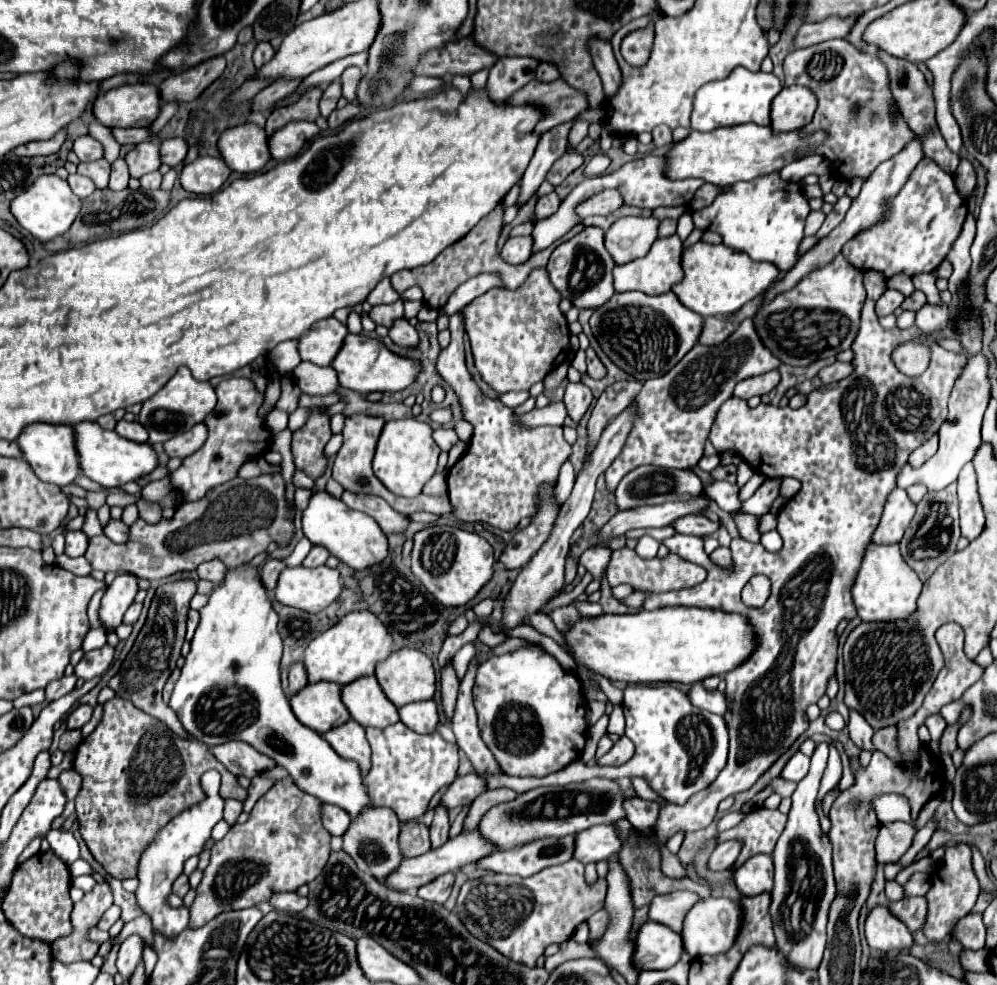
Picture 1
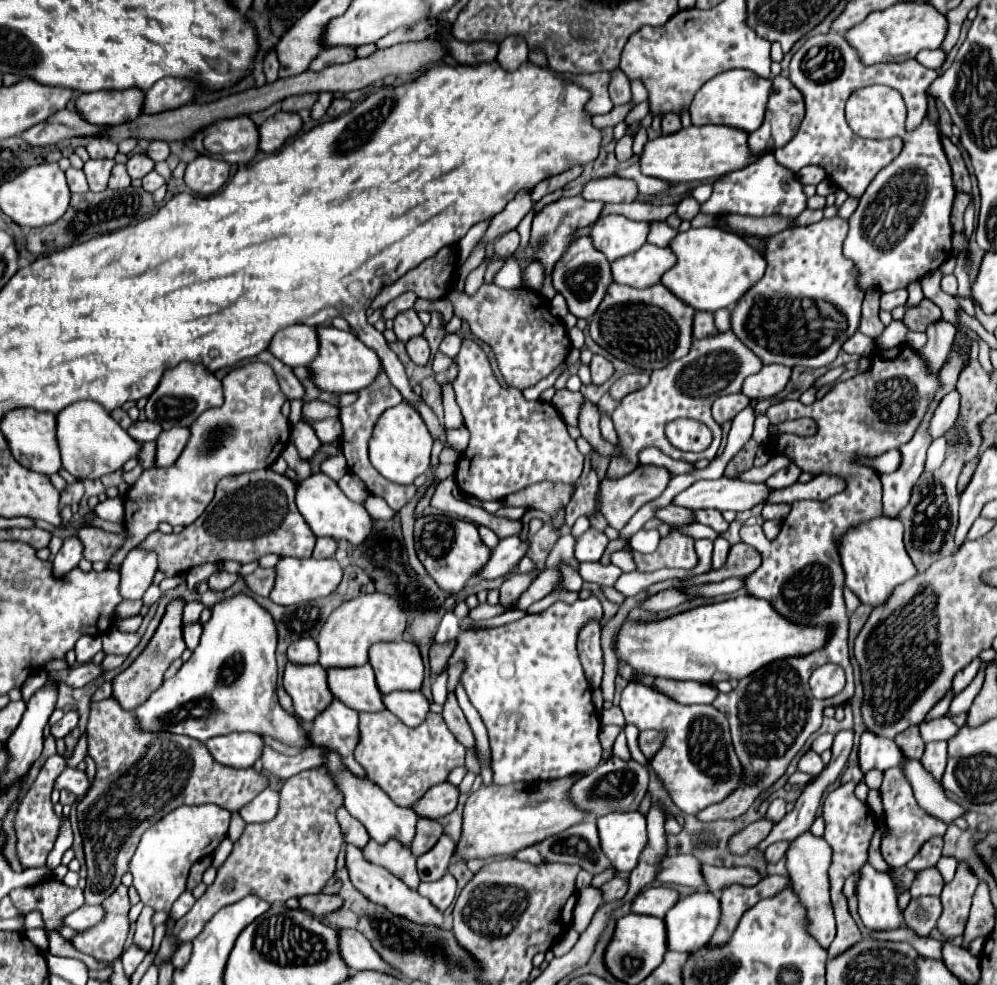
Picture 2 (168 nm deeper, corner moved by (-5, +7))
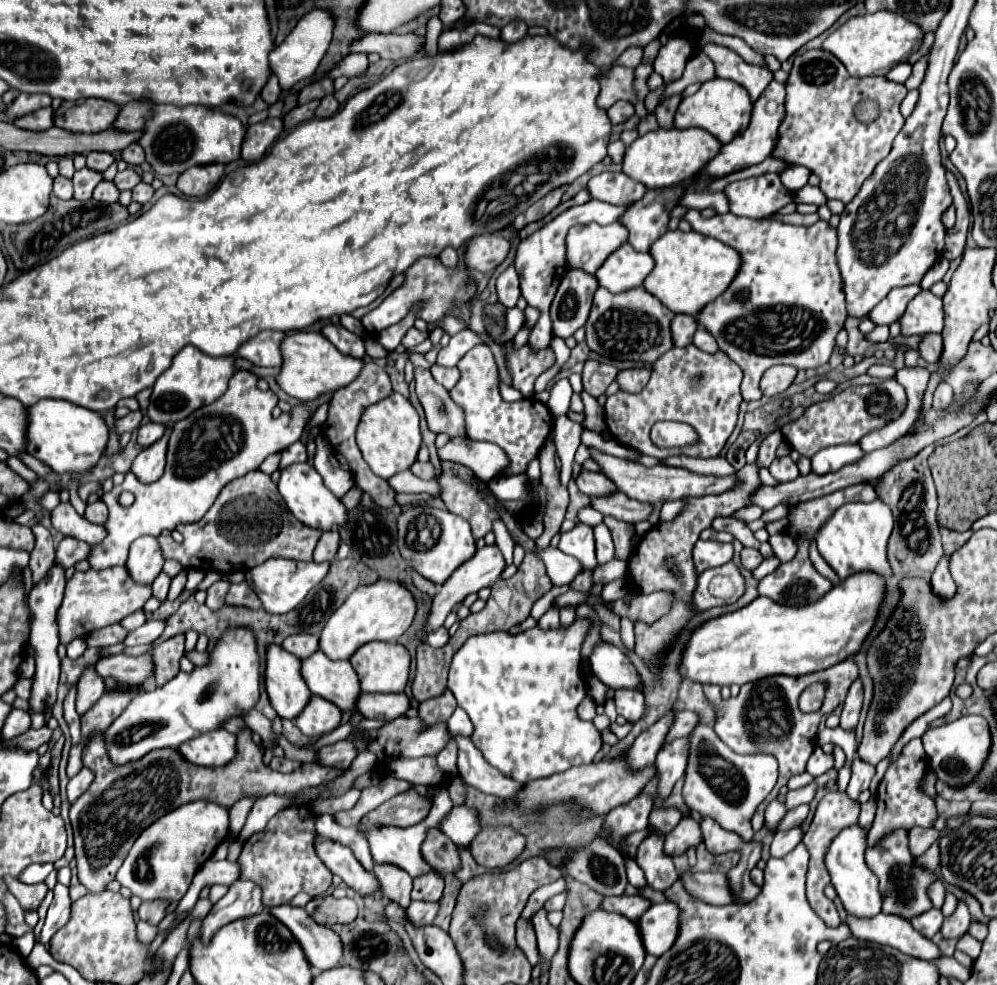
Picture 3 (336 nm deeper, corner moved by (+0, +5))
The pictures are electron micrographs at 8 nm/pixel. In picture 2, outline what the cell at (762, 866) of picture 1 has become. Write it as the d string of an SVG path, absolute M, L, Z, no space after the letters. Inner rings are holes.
M777 841L777 843L769 845L769 847L765 849L767 861L769 861L769 863L777 863L779 859L783 859L783 857L785 857L785 849L787 849L787 843L789 843L789 841Z

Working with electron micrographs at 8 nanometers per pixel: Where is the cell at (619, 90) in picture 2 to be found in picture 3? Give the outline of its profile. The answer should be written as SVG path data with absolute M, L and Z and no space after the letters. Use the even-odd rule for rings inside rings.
M618 101L608 109L608 117L612 123L622 123L632 115L634 115L634 107L630 101Z

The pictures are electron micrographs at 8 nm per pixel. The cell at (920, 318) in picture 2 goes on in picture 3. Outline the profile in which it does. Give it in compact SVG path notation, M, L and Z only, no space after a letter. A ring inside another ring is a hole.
M924 333L924 335L920 335L918 353L920 353L920 357L924 361L936 363L940 351L942 351L942 335L940 333Z

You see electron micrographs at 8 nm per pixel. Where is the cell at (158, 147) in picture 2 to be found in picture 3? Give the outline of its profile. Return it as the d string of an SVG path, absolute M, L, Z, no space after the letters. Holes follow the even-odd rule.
M132 143L130 147L126 147L122 151L122 159L128 163L128 165L144 165L146 163L146 153L144 149L140 147L140 143Z

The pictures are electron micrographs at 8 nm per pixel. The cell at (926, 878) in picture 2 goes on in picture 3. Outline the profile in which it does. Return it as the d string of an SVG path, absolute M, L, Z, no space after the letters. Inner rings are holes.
M936 879L934 883L930 883L930 887L928 887L928 897L930 897L930 901L932 901L932 907L936 907L936 909L942 907L942 903L944 903L944 885L942 885L940 879Z

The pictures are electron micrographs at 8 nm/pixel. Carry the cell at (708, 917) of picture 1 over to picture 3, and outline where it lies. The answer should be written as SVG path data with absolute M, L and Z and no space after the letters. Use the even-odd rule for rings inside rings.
M672 901L656 903L646 911L646 915L642 915L638 925L642 929L646 953L660 957L676 943L680 933L680 915L682 909Z

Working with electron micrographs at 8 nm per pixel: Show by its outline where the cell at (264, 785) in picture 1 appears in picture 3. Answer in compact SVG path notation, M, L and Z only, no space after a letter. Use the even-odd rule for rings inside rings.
M338 741L334 745L326 745L326 747L316 751L320 765L336 767L340 771L350 767L350 763L354 761L356 755L358 755L358 751L354 749L354 745L350 745L350 741Z

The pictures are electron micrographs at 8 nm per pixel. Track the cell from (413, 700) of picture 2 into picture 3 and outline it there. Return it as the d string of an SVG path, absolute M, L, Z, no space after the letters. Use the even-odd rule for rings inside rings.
M382 693L382 695L366 695L358 699L358 711L366 715L366 719L392 721L404 717L410 709L410 699L404 693Z

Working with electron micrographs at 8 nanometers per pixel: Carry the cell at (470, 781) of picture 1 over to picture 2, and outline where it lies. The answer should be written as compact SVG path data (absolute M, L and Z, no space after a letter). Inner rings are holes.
M439 783L439 785L427 789L427 793L419 801L415 801L415 807L411 807L411 809L417 813L417 817L439 819L455 809L457 797L459 797L457 787L453 787L449 783Z

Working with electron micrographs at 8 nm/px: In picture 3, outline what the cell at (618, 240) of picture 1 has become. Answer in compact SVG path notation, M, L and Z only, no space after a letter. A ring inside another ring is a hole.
M622 223L612 225L578 225L568 231L566 259L568 267L582 267L588 273L596 273L598 267L622 245L626 245L628 231Z

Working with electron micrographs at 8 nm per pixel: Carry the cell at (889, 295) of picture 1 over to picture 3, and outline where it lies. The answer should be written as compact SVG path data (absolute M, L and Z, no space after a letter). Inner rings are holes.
M920 285L898 287L898 289L890 291L890 295L886 295L886 299L882 299L882 303L878 303L878 307L874 307L870 311L870 319L876 325L890 325L890 323L894 323L906 311L908 301L914 299L918 293L920 293Z

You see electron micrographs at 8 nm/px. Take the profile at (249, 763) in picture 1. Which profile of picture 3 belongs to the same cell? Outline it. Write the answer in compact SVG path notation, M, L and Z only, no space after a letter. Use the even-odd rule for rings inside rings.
M226 729L210 731L210 735L200 735L190 743L178 747L190 763L204 765L204 767L224 767L230 763L238 749L236 749L236 735L228 733Z

